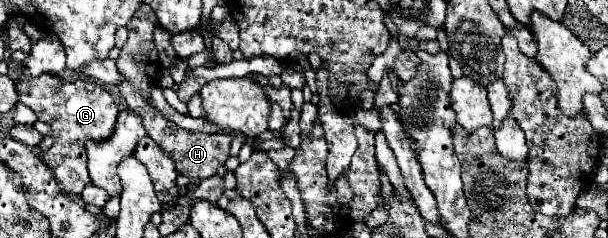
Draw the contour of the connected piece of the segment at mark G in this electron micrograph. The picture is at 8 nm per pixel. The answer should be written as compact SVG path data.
M19 74L17 94L21 104L29 106L41 122L51 126L51 136L55 144L43 154L43 162L53 170L55 178L67 194L81 194L87 182L91 182L83 144L87 144L87 140L105 140L115 126L119 114L111 94L95 80L79 78L75 82L63 82L49 74L41 74L37 78L27 78L25 74Z

